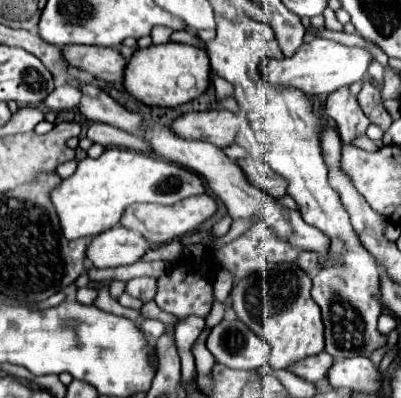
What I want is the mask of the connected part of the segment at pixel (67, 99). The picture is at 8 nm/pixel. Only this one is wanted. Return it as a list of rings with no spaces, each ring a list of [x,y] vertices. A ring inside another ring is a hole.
[[[61,85],[57,87],[43,103],[49,111],[65,111],[65,109],[73,109],[79,105],[79,99],[81,99],[81,91],[75,87],[75,85]]]

